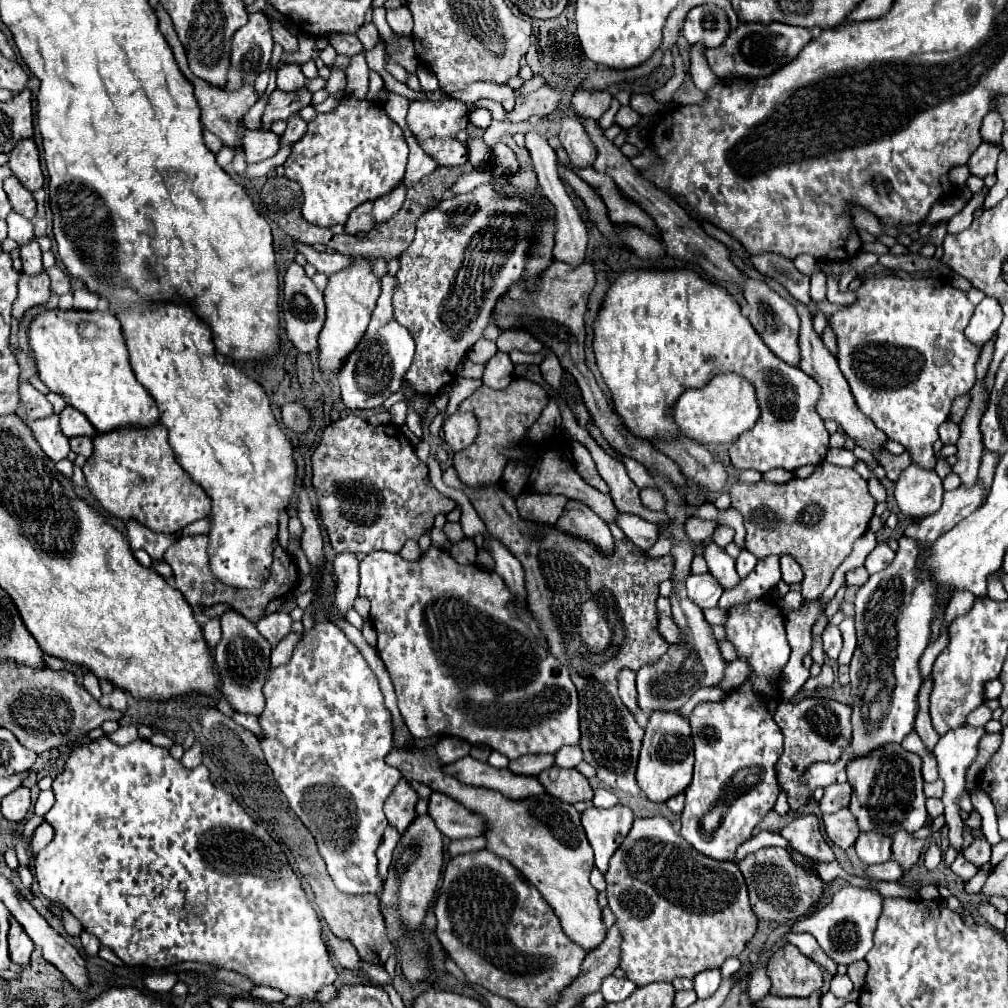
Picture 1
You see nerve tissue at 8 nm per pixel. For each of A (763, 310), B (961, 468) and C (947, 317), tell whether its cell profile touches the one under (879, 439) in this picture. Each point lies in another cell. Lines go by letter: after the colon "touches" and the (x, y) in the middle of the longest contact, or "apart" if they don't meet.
A: touches (798, 336)
B: apart
C: touches (855, 403)

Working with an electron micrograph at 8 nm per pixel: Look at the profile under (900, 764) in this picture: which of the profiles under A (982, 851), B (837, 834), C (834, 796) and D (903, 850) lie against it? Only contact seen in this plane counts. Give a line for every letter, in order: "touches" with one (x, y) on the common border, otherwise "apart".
A: apart
B: touches (854, 819)
C: touches (850, 794)
D: touches (901, 830)

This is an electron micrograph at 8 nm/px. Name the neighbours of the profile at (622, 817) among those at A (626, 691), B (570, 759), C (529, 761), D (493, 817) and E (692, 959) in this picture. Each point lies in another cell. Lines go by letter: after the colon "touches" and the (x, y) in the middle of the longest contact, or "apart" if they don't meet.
A: apart
B: apart
C: apart
D: touches (587, 839)
E: touches (618, 846)

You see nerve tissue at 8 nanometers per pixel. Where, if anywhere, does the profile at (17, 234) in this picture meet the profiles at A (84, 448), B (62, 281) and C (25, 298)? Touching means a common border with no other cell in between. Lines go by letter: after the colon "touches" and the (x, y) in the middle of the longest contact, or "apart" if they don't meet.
A: apart
B: apart
C: apart

